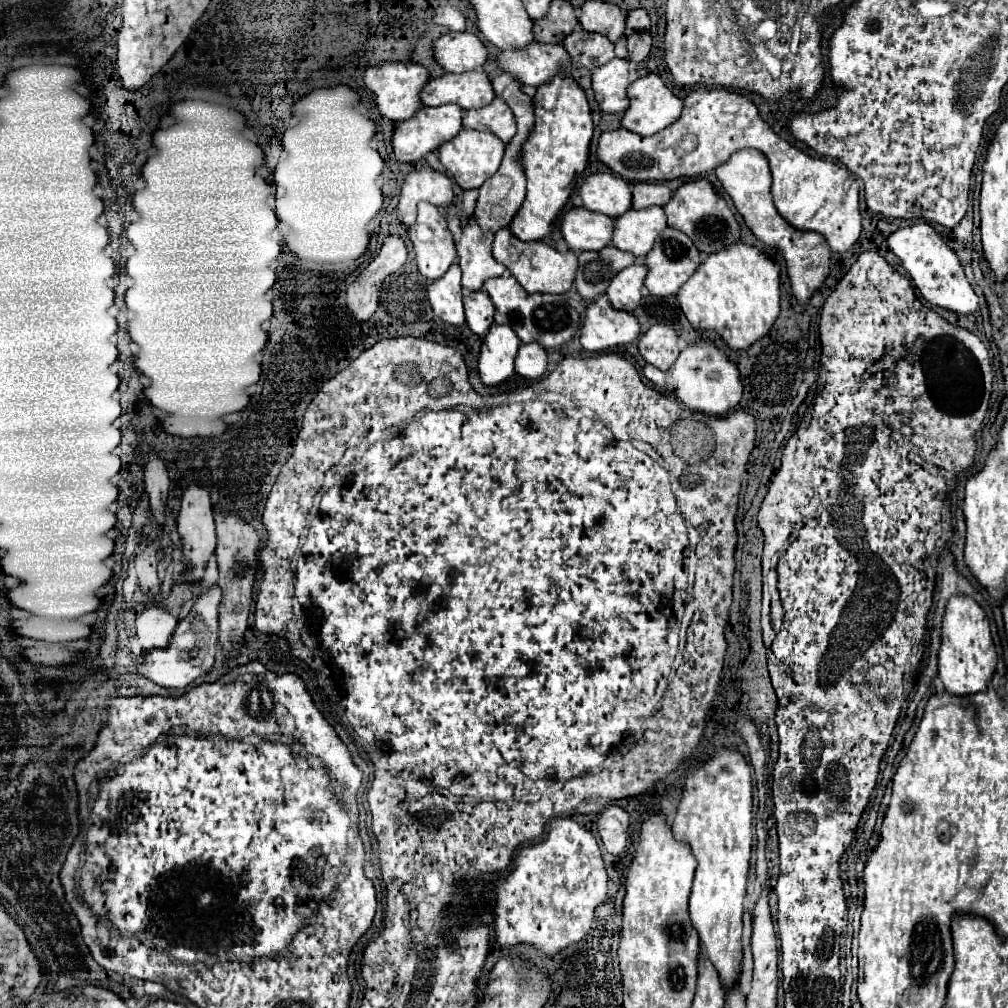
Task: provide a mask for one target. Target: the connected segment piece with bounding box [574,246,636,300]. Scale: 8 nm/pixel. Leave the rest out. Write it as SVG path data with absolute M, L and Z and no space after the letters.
M608 246L600 252L582 252L578 256L578 272L576 272L576 290L586 300L596 300L606 292L610 280L636 258L630 252L622 252L616 246Z

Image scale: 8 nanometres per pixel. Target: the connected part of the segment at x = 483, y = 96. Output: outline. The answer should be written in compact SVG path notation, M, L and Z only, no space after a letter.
M484 70L462 74L446 72L440 78L432 78L420 92L420 98L424 106L442 106L452 102L464 110L470 110L488 106L496 98L496 92Z

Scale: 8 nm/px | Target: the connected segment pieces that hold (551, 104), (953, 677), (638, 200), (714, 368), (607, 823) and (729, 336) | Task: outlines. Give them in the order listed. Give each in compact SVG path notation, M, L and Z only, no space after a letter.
M556 76L552 82L540 86L538 96L534 98L534 112L536 112L536 124L534 124L534 130L532 130L528 142L524 144L524 152L522 152L522 164L524 164L524 172L528 178L528 186L526 186L528 192L526 192L524 204L514 214L512 224L510 224L510 232L524 242L544 240L552 234L556 216L562 212L562 208L570 200L572 190L582 180L582 174L588 166L590 140L594 134L594 122L592 122L592 112L590 112L588 100L586 100L582 88L570 76Z
M952 596L946 604L942 646L938 652L938 678L948 694L986 692L996 670L996 650L990 636L990 624L984 610L966 596Z
M640 182L640 184L632 186L632 192L634 192L634 208L636 210L648 208L648 206L664 206L672 198L672 190L664 184Z
M698 342L688 346L668 372L662 372L646 364L644 376L654 386L670 392L690 410L710 414L710 416L726 416L742 398L742 382L740 382L738 368L712 342Z
M608 806L602 810L600 820L598 820L598 834L602 838L604 848L612 856L618 856L626 850L628 826L630 826L630 818L622 808Z
M734 244L734 248L726 248L726 252L716 252L708 256L698 268L698 272L678 290L678 302L688 318L688 322L698 332L712 332L718 334L724 344L732 350L746 350L760 338L764 338L774 322L780 316L780 266L772 262L768 256L758 252L754 246L748 244Z

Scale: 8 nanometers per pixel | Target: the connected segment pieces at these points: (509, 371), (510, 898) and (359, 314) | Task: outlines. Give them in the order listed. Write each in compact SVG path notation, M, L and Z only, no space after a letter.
M492 324L490 332L482 340L478 374L486 386L498 386L514 374L514 360L522 342L512 328Z
M570 818L552 820L546 840L534 846L524 846L512 864L512 872L496 884L498 944L512 948L514 944L526 942L526 944L534 944L542 954L554 956L568 944L580 942L590 930L596 906L606 898L606 882L608 876L594 834Z
M390 234L378 256L362 270L362 274L348 286L348 308L352 310L356 320L368 320L376 306L378 306L378 294L380 294L380 286L382 280L400 270L404 266L408 258L408 250L406 244L402 242L402 238L398 234Z

